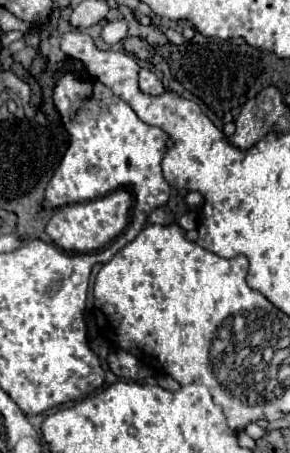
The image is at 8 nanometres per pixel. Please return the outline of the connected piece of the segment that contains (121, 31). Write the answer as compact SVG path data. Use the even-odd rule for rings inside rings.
M109 21L103 25L101 29L101 39L105 43L115 43L115 41L121 41L123 37L127 37L127 25L125 21Z

